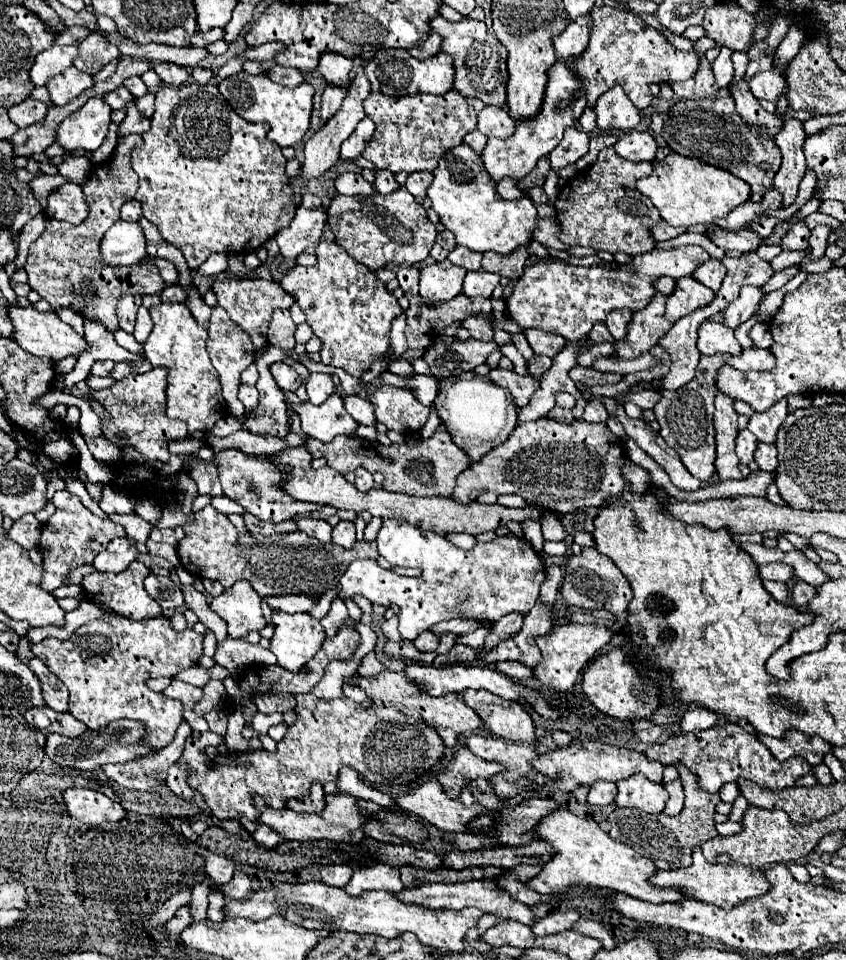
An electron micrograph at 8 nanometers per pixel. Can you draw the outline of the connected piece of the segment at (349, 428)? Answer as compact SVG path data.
M337 392L319 406L305 402L293 404L293 410L301 418L303 432L321 442L329 442L335 436L357 436L357 422L345 412L343 398Z

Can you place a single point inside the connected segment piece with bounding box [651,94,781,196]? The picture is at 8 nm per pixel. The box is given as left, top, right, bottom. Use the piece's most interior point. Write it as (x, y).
(710, 130)

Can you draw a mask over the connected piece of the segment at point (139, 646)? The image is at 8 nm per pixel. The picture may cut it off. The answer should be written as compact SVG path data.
M117 616L93 620L65 642L45 638L31 644L31 650L67 686L73 718L91 730L101 730L119 718L141 720L147 726L145 740L153 748L165 748L183 722L183 705L179 700L151 692L145 682L155 676L175 678L179 672L195 666L203 656L203 636L189 628L183 632L173 630L167 616L155 616L153 620Z

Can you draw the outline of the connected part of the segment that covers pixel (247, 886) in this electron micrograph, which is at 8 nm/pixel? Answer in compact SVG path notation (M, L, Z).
M237 868L237 872L233 874L233 880L231 880L229 884L215 884L215 882L213 882L211 886L213 886L213 888L221 888L227 898L237 898L237 900L241 900L241 898L245 898L245 896L249 894L249 890L251 890L251 880L249 880L249 876L247 876L243 870Z

